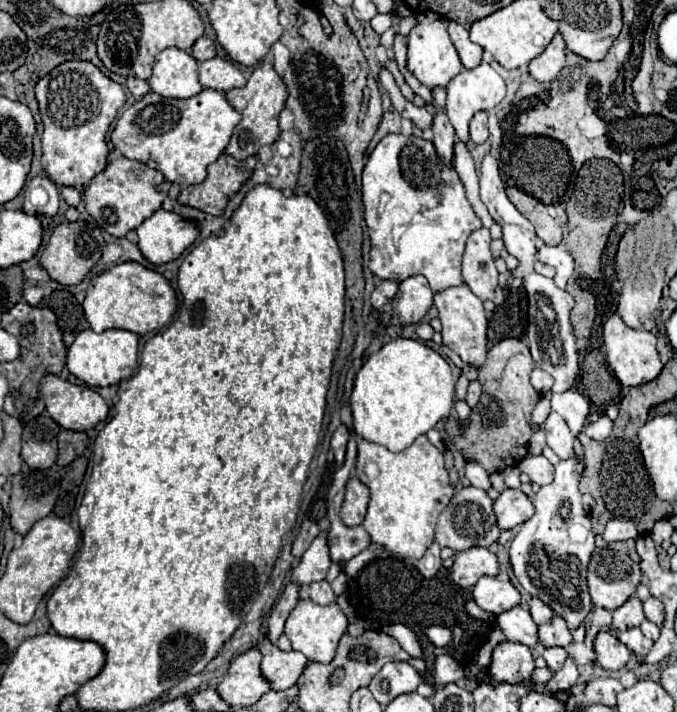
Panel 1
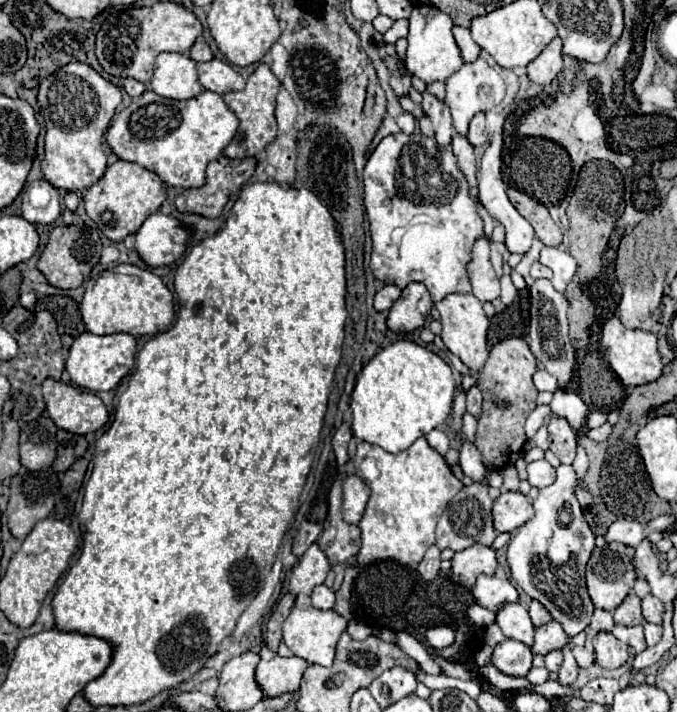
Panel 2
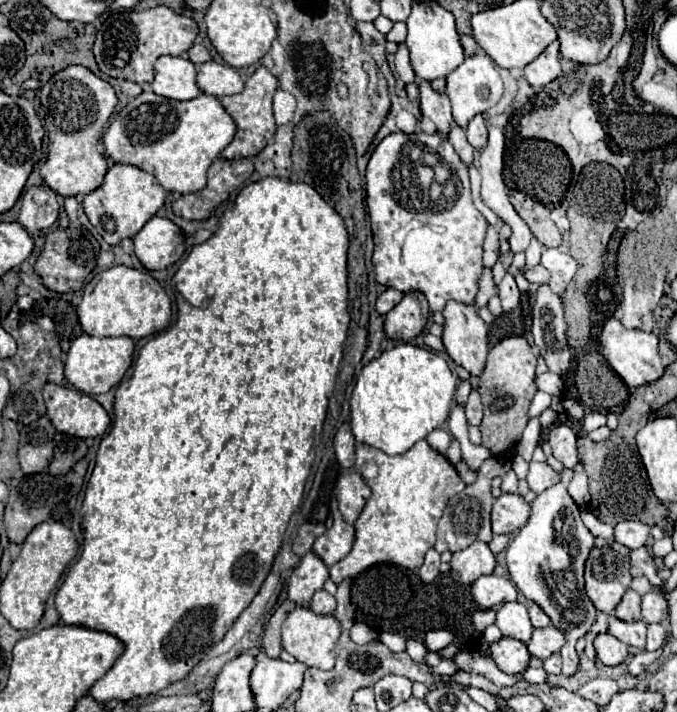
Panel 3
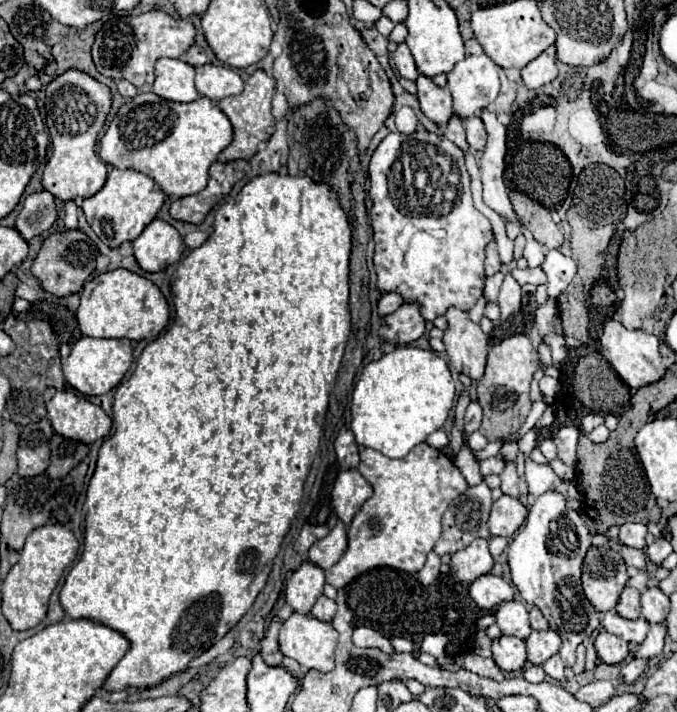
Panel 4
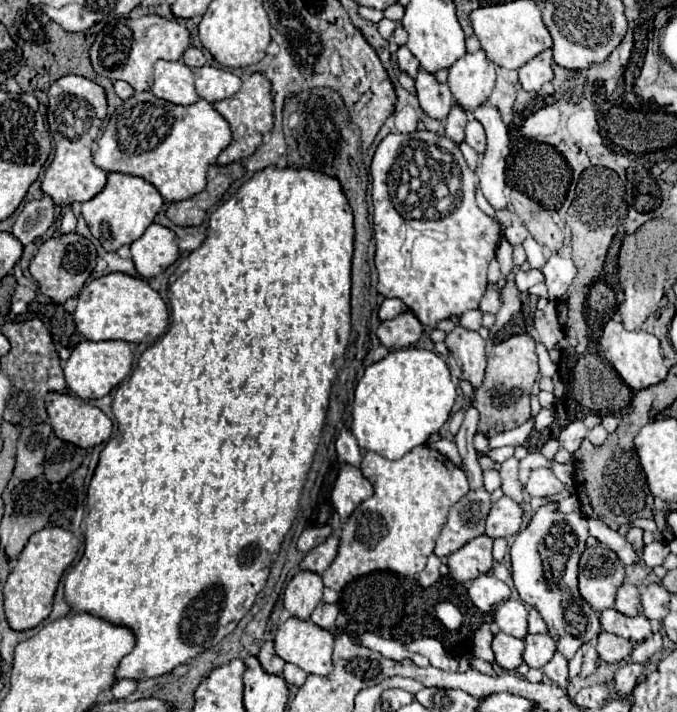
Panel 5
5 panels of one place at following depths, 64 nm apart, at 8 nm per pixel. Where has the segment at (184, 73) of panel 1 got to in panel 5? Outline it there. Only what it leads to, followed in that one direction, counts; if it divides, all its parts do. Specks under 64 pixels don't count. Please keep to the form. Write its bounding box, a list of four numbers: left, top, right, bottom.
[152,60,198,106]

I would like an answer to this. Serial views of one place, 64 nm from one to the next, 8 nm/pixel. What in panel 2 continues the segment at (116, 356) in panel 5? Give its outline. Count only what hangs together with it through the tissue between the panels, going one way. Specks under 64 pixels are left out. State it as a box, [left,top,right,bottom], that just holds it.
[66,332,136,392]

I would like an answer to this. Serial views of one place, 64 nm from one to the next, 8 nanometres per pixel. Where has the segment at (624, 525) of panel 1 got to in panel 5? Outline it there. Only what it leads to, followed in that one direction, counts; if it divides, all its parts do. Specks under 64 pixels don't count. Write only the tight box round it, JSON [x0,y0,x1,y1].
[624,528,644,552]

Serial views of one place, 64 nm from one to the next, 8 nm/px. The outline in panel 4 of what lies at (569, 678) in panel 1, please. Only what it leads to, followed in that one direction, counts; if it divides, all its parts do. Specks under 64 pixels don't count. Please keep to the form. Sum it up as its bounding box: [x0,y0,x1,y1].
[508,490,598,668]

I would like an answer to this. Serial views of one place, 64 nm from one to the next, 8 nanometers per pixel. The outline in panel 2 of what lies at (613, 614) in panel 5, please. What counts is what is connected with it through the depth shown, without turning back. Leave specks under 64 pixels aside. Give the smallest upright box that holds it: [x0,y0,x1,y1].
[612,626,646,652]

